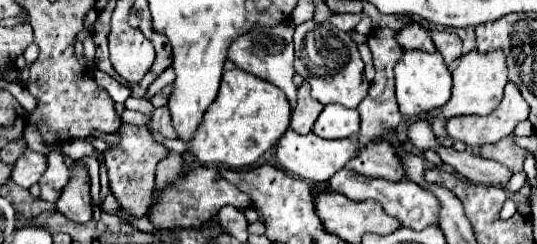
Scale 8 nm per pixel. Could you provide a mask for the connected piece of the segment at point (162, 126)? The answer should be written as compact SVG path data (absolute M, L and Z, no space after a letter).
M162 106L162 108L156 108L152 118L150 118L150 124L148 124L148 130L154 134L162 134L164 138L176 138L176 132L172 128L172 122L170 122L170 114L168 114L168 108Z

